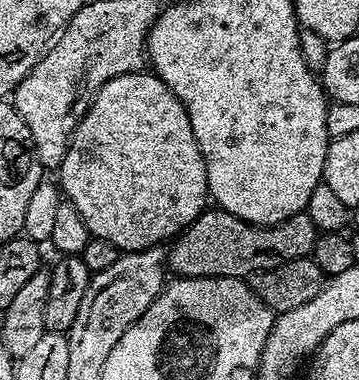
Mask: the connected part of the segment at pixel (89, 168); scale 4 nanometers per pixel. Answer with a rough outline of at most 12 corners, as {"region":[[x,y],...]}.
{"region":[[152,72],[107,80],[69,138],[64,198],[118,252],[181,233],[209,181]]}

